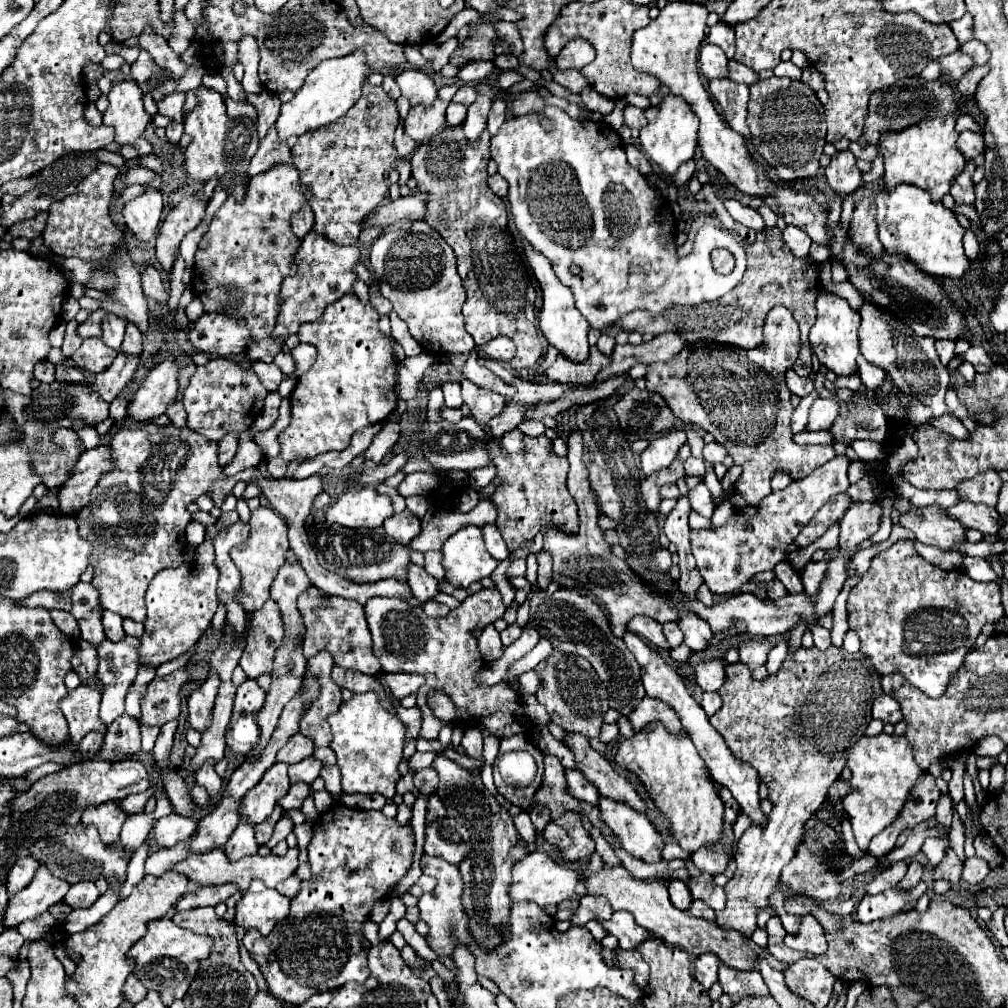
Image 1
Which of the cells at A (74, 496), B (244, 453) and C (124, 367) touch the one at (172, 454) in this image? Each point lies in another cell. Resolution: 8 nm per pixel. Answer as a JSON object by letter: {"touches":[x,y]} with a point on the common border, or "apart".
{"A":{"touches":[98,480]},"B":{"touches":[237,472]},"C":"apart"}

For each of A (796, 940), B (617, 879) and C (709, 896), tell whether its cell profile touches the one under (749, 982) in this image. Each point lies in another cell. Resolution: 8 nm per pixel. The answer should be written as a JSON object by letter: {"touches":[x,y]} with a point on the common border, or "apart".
{"A":"apart","B":{"touches":[737,969]},"C":"apart"}

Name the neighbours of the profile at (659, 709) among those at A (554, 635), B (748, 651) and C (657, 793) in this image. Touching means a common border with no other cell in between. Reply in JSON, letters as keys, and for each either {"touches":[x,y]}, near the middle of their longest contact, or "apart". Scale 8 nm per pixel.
{"A":{"touches":[635,706]},"B":"apart","C":{"touches":[662,728]}}

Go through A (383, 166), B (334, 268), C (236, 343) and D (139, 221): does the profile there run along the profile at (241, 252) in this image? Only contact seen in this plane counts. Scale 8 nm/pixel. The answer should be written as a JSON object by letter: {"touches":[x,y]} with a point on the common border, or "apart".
{"A":{"touches":[300,183]},"B":{"touches":[281,284]},"C":{"touches":[233,318]},"D":"apart"}

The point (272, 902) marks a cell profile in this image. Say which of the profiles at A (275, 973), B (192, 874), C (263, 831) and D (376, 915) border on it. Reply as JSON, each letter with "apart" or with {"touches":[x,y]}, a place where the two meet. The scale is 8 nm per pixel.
{"A":{"touches":[275,926]},"B":{"touches":[262,882]},"C":"apart","D":"apart"}

